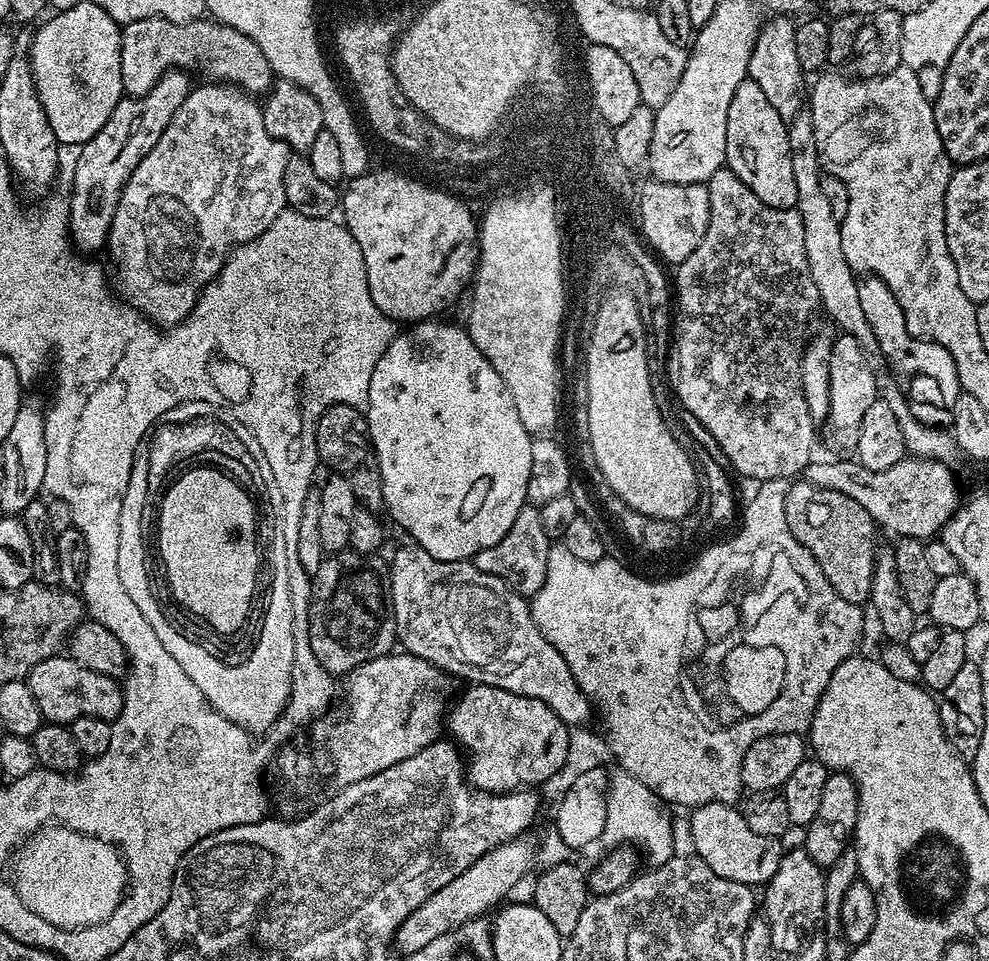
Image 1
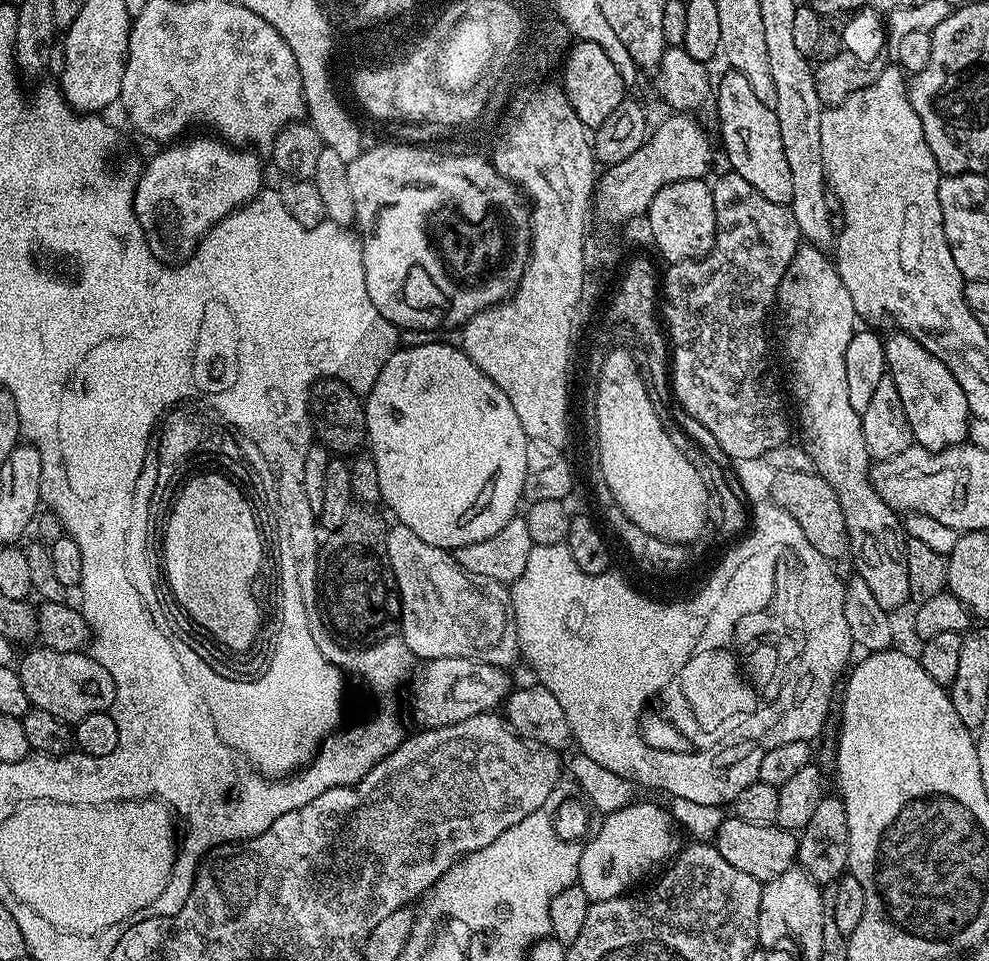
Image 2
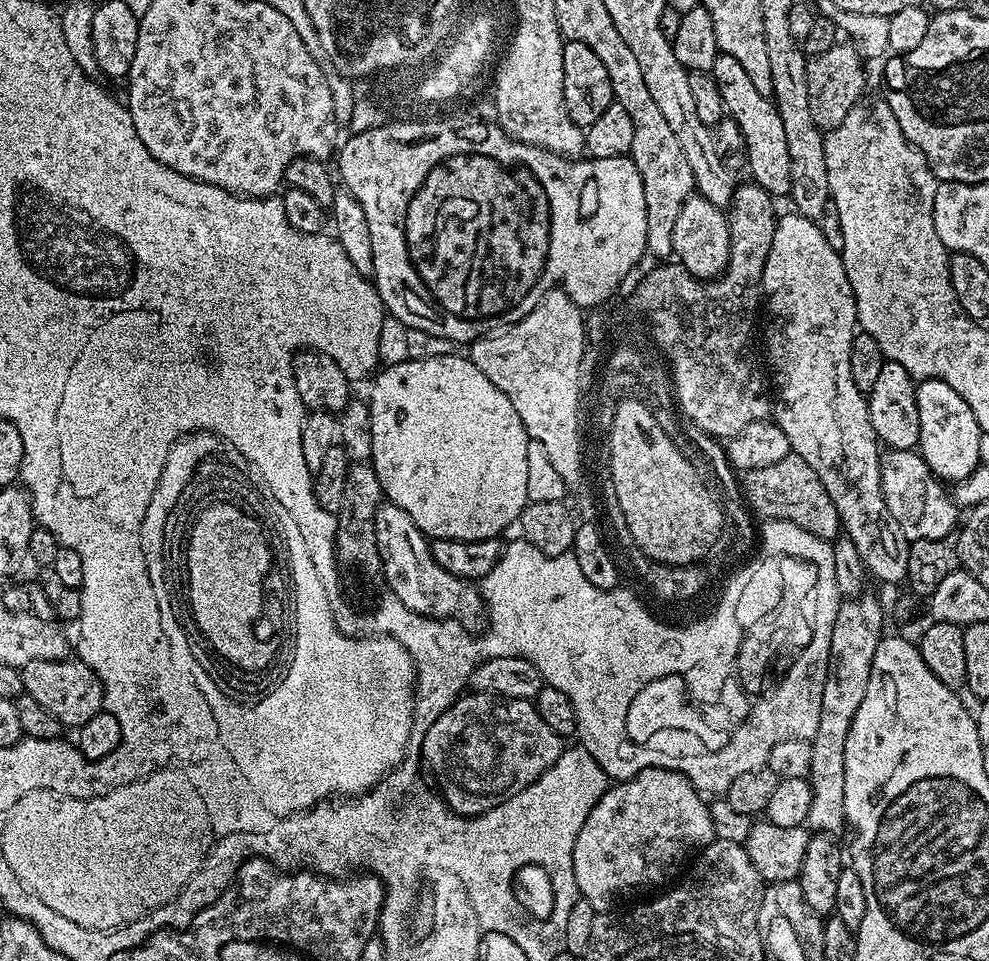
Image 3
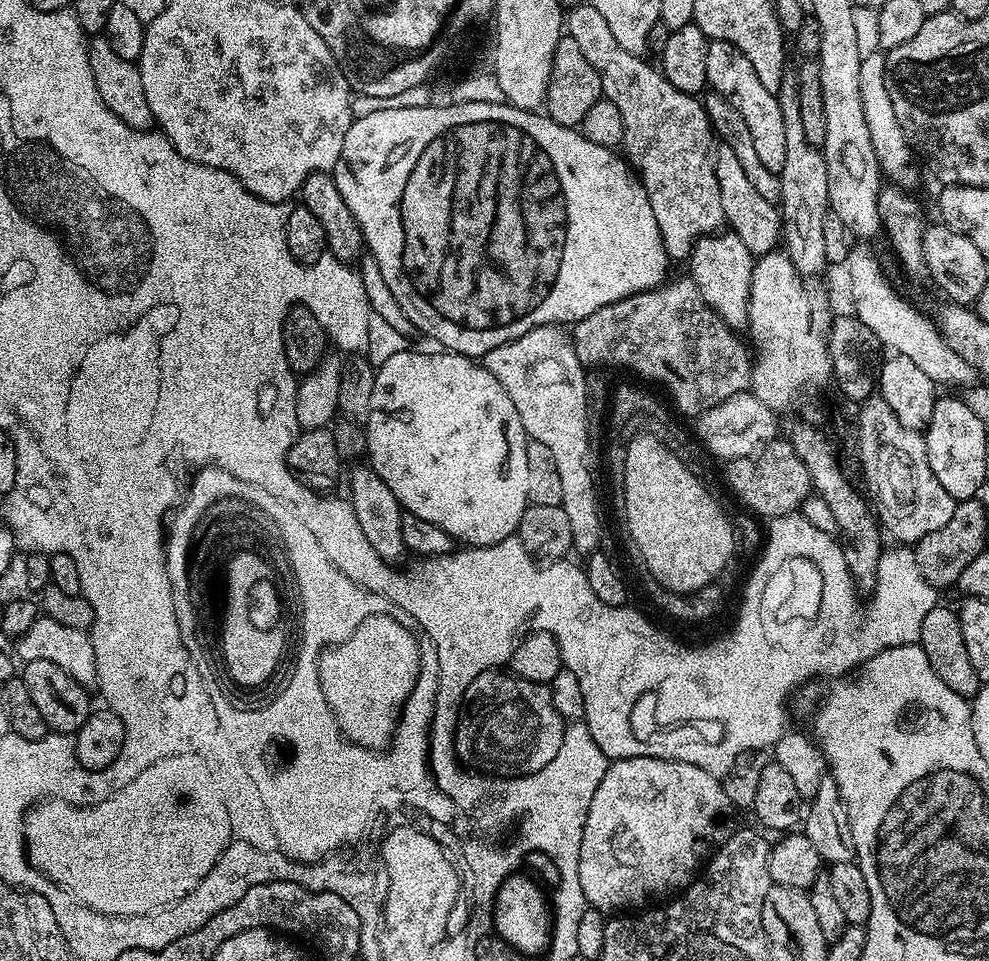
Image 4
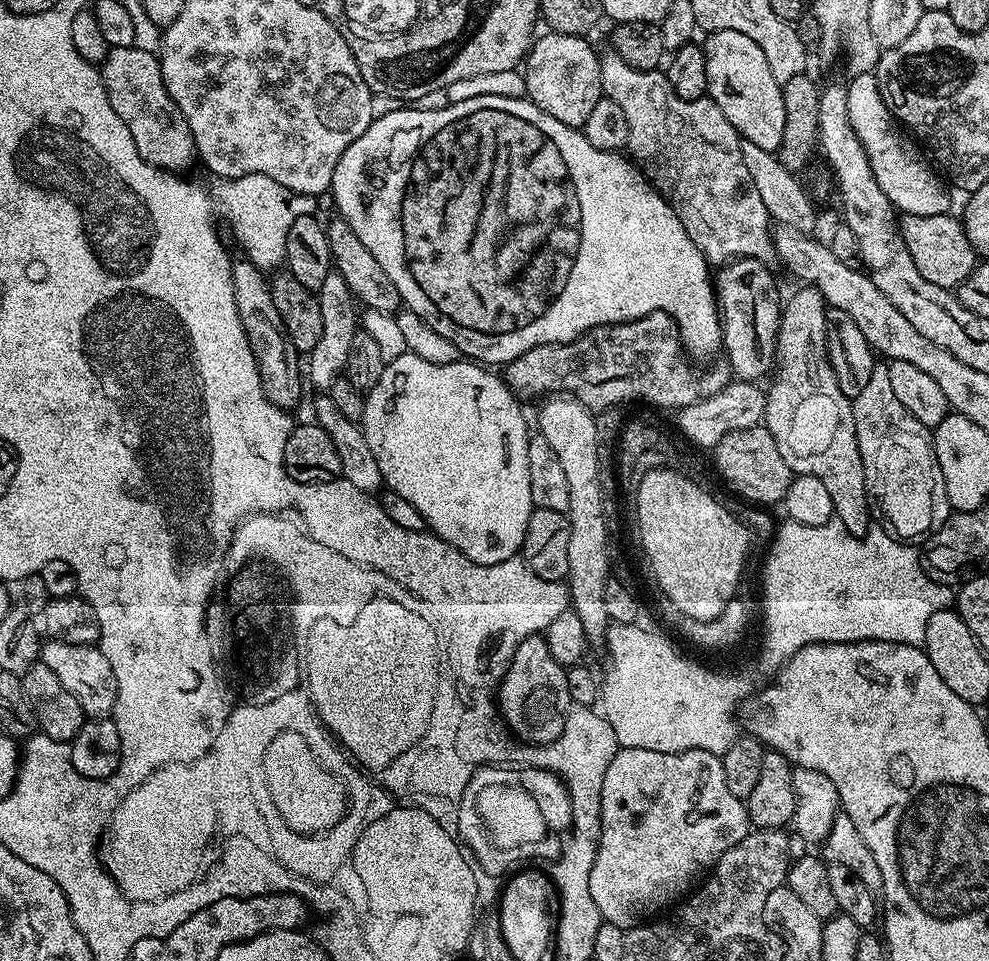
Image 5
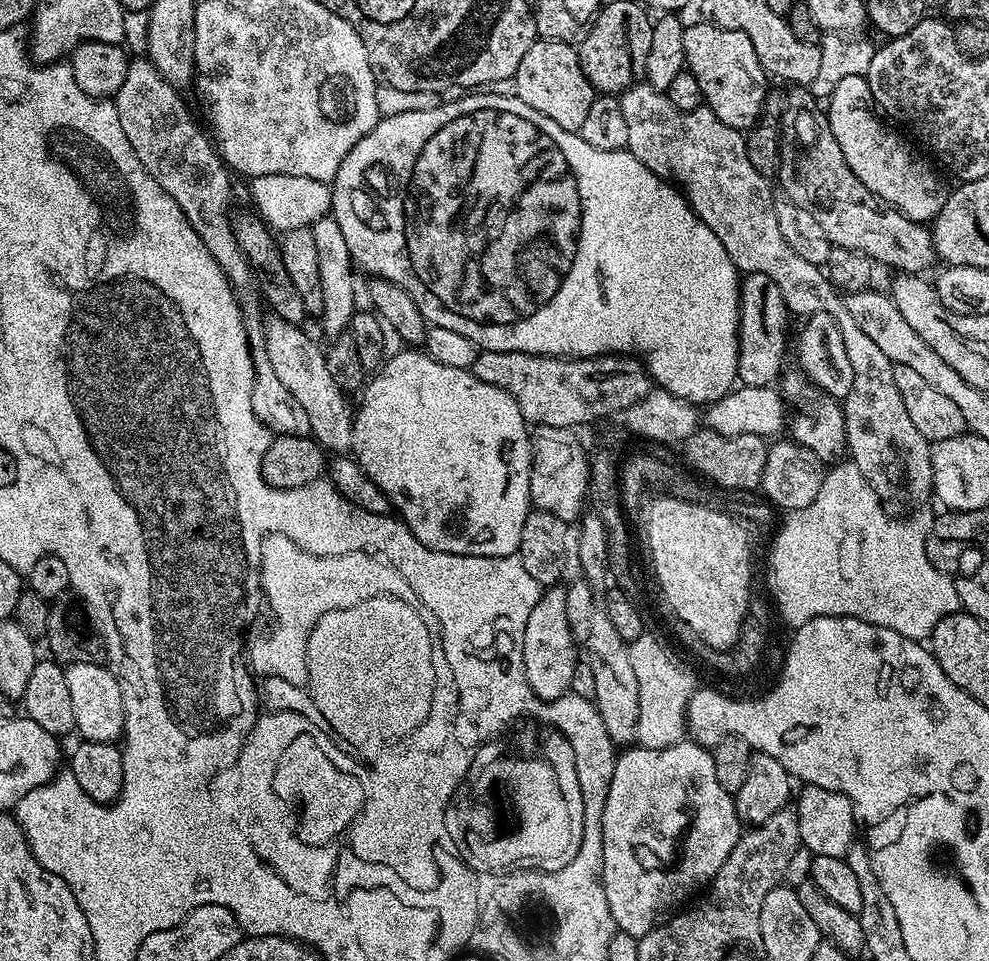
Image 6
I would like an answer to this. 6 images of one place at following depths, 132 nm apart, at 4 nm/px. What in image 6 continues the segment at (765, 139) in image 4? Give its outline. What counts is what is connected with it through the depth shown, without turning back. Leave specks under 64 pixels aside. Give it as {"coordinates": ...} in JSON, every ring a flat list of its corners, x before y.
{"coordinates":[[707,22,699,23,689,23,684,29,684,63,687,71,692,72,694,78,698,78,698,86,702,86,706,107,714,114,718,114,718,118,722,118,726,126,741,130,751,129,765,111,764,99,768,96,768,83,770,83,762,62,758,62,754,42,750,42,750,38,746,38,746,34,738,30,726,30]]}

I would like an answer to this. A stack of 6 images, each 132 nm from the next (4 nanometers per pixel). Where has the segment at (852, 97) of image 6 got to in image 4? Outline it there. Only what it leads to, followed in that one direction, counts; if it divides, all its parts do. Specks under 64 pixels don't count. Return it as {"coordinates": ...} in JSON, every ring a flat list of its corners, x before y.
{"coordinates":[[877,51,869,56,860,57,858,82,862,93,862,111,866,117,866,127,870,130,870,142,874,142,874,154,880,163,881,173,888,176,893,185,901,190,912,190,920,180,921,169,912,165,914,153,908,144,902,126,898,126,898,118,894,114,894,106,890,102,890,90,886,90,885,53]]}

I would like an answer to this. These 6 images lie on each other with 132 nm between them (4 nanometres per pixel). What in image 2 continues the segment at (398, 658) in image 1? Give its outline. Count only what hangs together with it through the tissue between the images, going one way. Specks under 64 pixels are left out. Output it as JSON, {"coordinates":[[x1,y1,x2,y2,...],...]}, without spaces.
{"coordinates":[[438,658,427,661,420,673,415,673,412,684,412,716,420,723,421,729,454,726,454,722,466,722,466,718,474,718,474,714,482,714,499,709,507,701,508,695,514,691,514,683,503,668,478,662,470,658]]}

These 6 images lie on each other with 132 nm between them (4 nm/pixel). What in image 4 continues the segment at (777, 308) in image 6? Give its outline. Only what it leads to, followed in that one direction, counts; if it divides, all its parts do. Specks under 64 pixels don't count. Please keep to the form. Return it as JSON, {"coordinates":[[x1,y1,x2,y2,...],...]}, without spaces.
{"coordinates":[[731,230,719,234,703,236,692,248,690,279,696,283,700,296,714,311,732,328,740,330,748,322,748,303,752,286,752,265,754,258,750,250,746,250,742,238,738,238]]}

